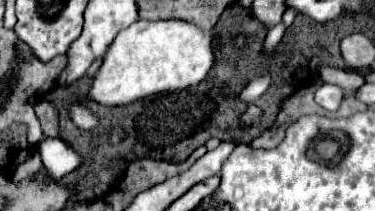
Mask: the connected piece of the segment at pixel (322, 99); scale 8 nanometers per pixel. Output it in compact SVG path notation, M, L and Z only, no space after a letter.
M323 83L317 91L315 91L315 101L325 107L327 111L337 111L339 103L341 103L341 89L337 85L329 85L329 83Z

